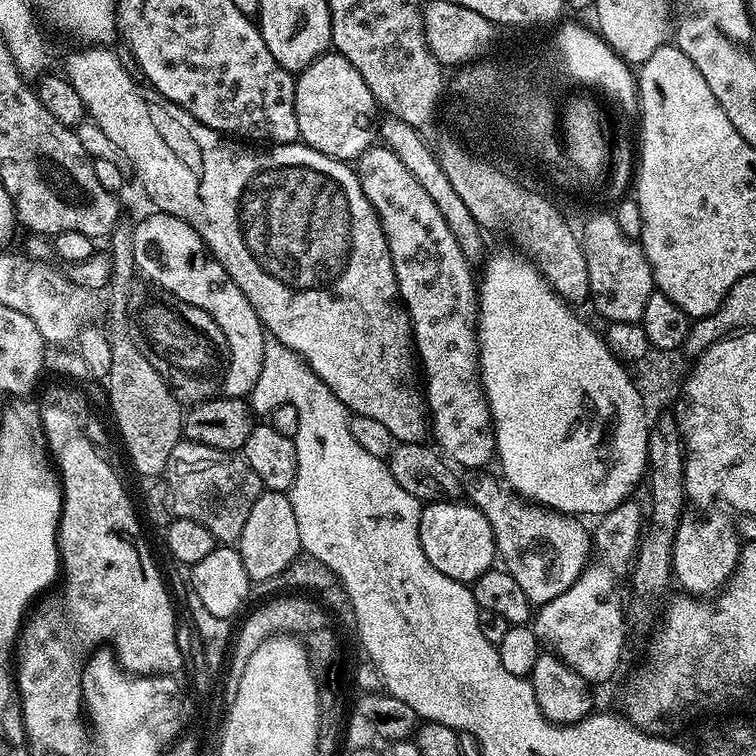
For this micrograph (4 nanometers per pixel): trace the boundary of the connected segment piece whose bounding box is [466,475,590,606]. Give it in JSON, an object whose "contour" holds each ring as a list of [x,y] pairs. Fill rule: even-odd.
{"contour":[[[495,475],[480,476],[472,485],[467,485],[467,499],[482,510],[490,530],[494,530],[494,542],[499,563],[505,572],[522,586],[526,598],[534,606],[541,606],[557,598],[579,578],[590,557],[590,532],[584,529],[575,516],[553,512],[515,498]]]}

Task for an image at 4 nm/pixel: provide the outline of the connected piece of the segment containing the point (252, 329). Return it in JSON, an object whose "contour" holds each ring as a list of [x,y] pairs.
{"contour":[[[152,210],[145,220],[140,220],[132,228],[134,242],[134,262],[136,271],[152,284],[161,288],[161,293],[198,306],[206,310],[222,330],[228,343],[228,363],[222,377],[222,392],[225,396],[247,397],[262,374],[262,354],[264,353],[264,324],[258,318],[254,306],[238,290],[238,286],[226,274],[204,244],[204,239],[182,218],[174,218],[159,210]]]}

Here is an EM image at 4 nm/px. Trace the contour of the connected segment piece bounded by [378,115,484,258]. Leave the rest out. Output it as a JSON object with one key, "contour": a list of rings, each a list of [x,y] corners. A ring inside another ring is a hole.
{"contour":[[[389,115],[385,119],[381,119],[378,124],[378,136],[383,147],[392,151],[398,158],[398,162],[402,162],[402,166],[406,166],[406,170],[410,170],[410,174],[414,174],[418,186],[422,186],[422,190],[426,190],[426,194],[430,194],[430,198],[434,201],[434,206],[438,206],[442,218],[446,218],[446,226],[450,226],[450,234],[454,234],[462,254],[475,258],[484,244],[482,236],[484,234],[480,223],[472,217],[470,210],[466,210],[466,202],[462,202],[462,197],[455,192],[454,186],[450,183],[450,178],[446,178],[442,166],[438,166],[438,158],[434,158],[430,146],[426,146],[426,142],[420,137],[418,130],[414,130],[414,126],[402,122],[397,116]]]}

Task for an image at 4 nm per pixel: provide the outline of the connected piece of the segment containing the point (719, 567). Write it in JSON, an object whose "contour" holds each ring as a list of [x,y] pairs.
{"contour":[[[685,511],[680,518],[672,547],[672,575],[675,583],[680,583],[685,593],[696,598],[708,598],[719,593],[737,571],[741,547],[742,537],[730,517],[720,512]]]}

